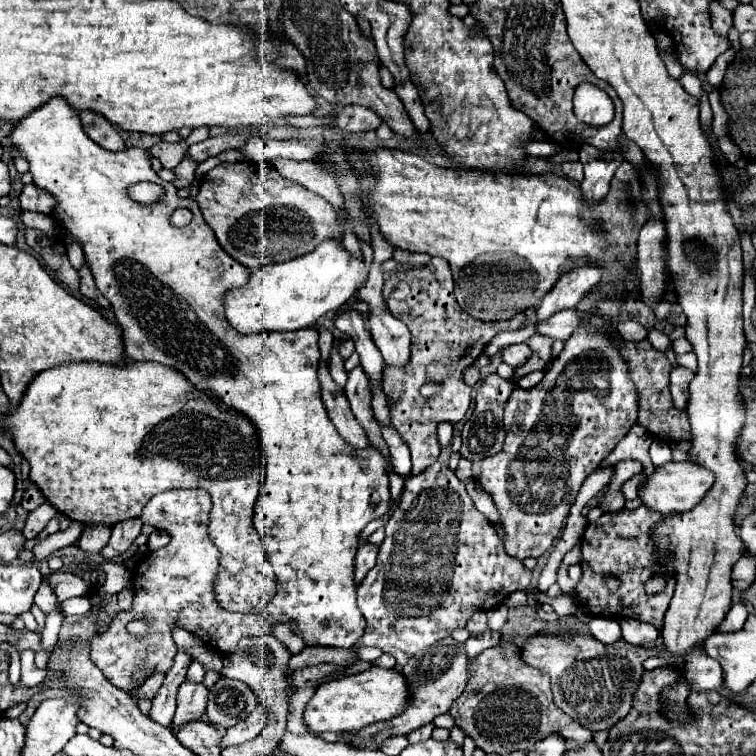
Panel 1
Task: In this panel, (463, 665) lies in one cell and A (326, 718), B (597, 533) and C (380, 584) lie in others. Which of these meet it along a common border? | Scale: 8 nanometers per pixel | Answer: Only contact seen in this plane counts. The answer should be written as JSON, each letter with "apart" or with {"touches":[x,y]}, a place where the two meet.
{"A":{"touches":[396,714]},"B":"apart","C":{"touches":[429,646]}}

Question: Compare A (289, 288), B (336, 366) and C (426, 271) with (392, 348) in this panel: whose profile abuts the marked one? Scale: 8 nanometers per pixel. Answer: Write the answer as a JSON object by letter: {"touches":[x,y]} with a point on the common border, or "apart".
{"A":{"touches":[361,287]},"B":"apart","C":{"touches":[401,322]}}

